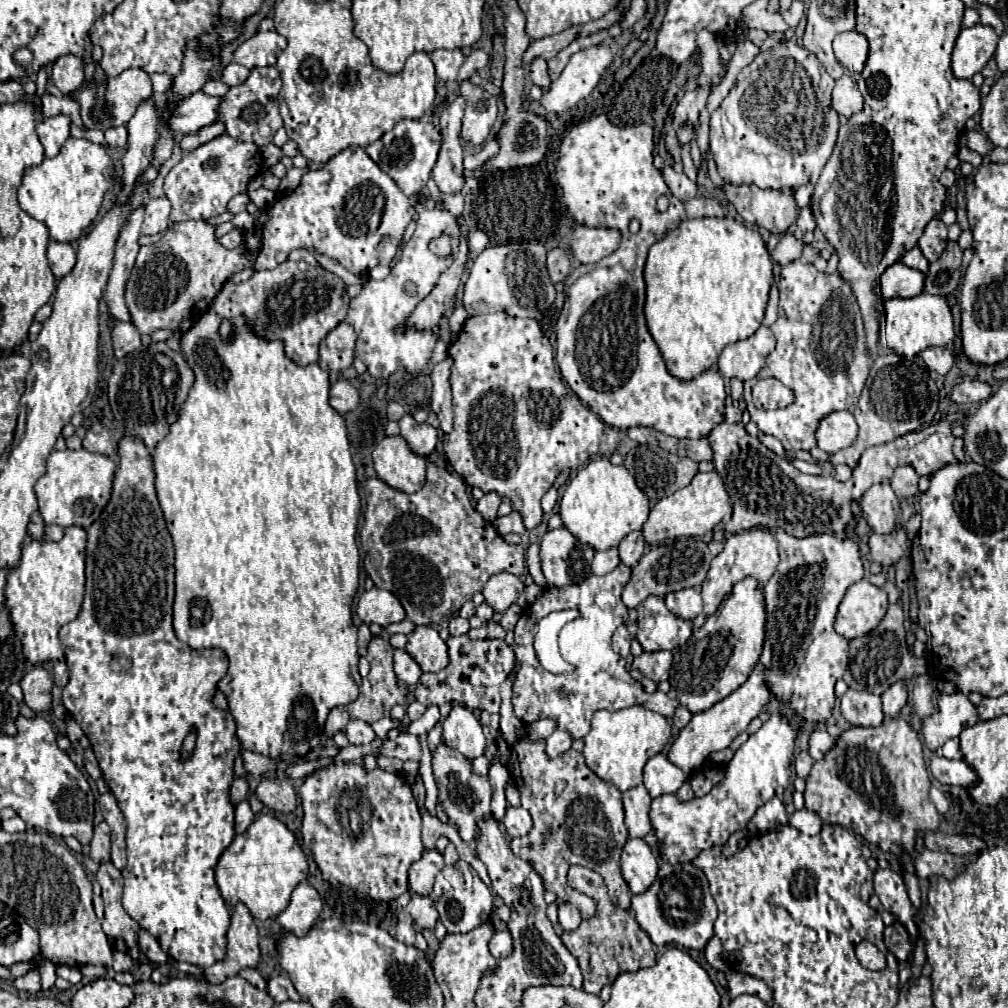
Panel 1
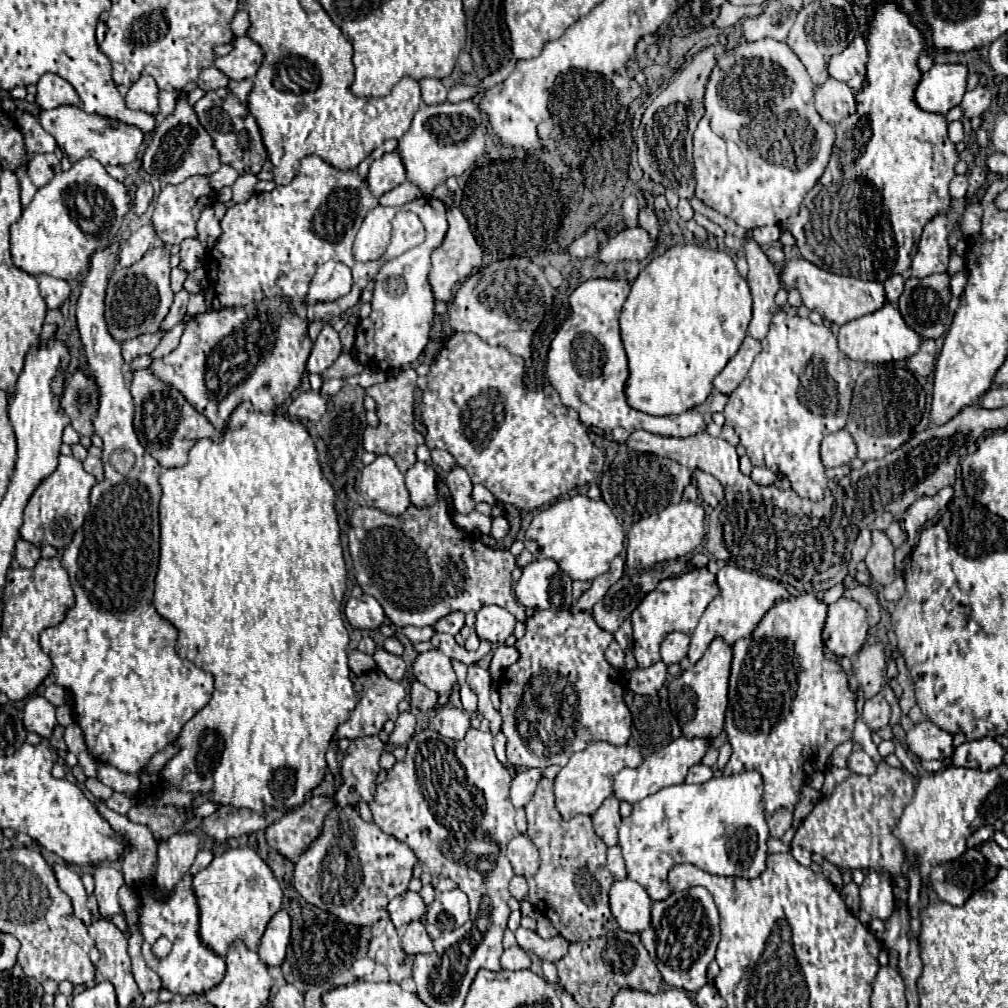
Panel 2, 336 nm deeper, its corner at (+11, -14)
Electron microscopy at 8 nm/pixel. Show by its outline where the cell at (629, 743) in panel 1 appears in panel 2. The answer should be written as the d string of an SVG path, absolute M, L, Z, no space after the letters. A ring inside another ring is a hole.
M593 742L583 752L571 756L567 766L555 778L555 806L563 818L575 814L593 814L613 794L613 778L623 768L637 768L643 764L643 756L633 746L613 746L609 742Z

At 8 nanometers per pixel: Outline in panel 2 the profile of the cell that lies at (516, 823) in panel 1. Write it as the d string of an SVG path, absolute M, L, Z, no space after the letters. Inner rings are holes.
M517 834L509 844L507 844L507 858L515 870L515 874L529 878L537 872L539 868L539 854L535 844L529 840L527 834Z

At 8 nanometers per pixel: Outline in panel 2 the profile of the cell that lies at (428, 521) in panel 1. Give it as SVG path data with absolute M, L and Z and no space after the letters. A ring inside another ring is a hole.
M437 498L433 506L409 506L399 516L389 516L371 506L359 506L349 520L349 552L355 568L357 584L365 594L371 594L385 610L389 622L401 626L435 626L437 620L451 612L477 612L485 604L507 608L517 620L525 620L525 608L515 598L511 572L517 568L515 556L509 550L497 550L475 540L467 530L461 530L451 520L447 504Z

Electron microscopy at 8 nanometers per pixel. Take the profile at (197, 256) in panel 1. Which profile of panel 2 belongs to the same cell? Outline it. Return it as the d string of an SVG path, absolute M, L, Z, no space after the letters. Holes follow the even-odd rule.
M155 246L151 248L139 262L131 268L115 268L109 278L107 298L105 298L105 318L111 336L117 342L125 342L129 338L137 338L145 332L159 332L163 318L167 316L173 304L173 290L171 290L171 252L169 246Z

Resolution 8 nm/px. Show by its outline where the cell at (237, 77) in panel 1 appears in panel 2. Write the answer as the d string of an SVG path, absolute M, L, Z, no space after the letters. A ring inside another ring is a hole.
M215 66L205 68L205 70L199 74L199 80L197 80L197 86L203 88L205 92L223 88L223 86L227 86L227 84L229 84L229 78L227 78L221 70L217 70Z

